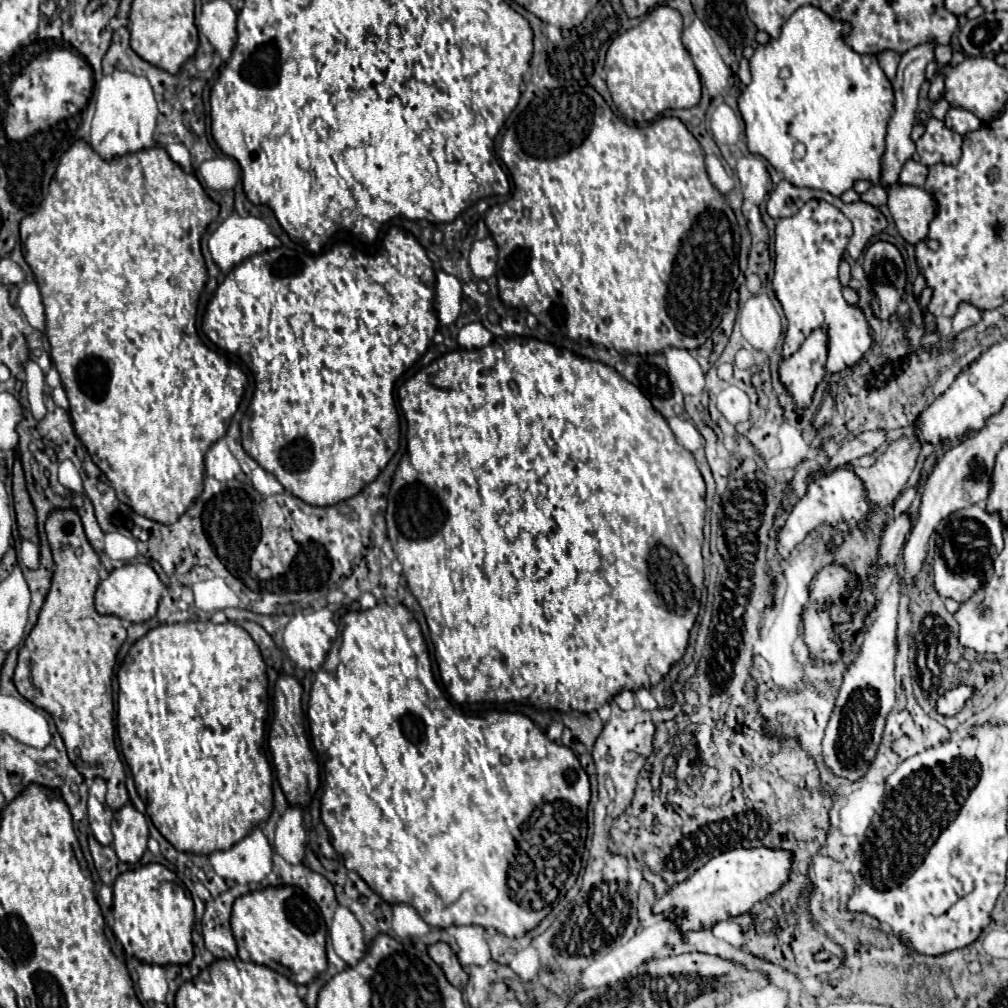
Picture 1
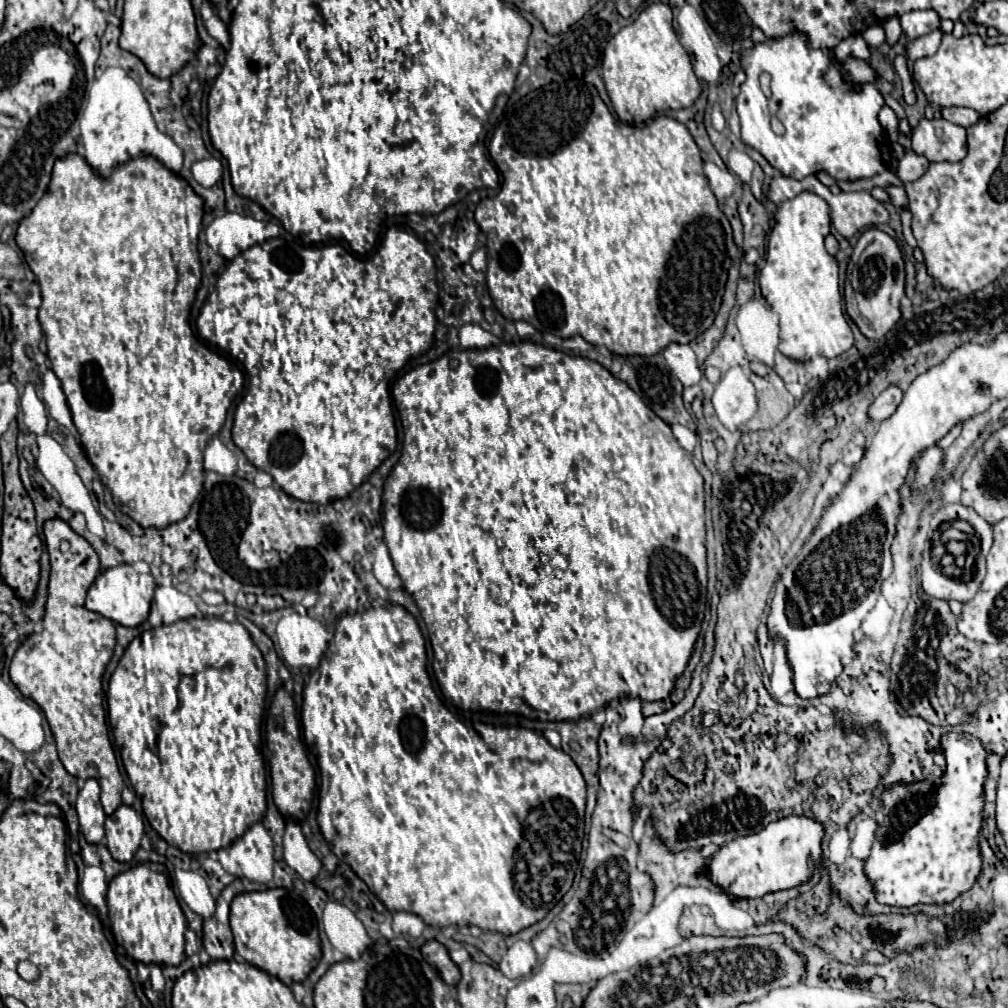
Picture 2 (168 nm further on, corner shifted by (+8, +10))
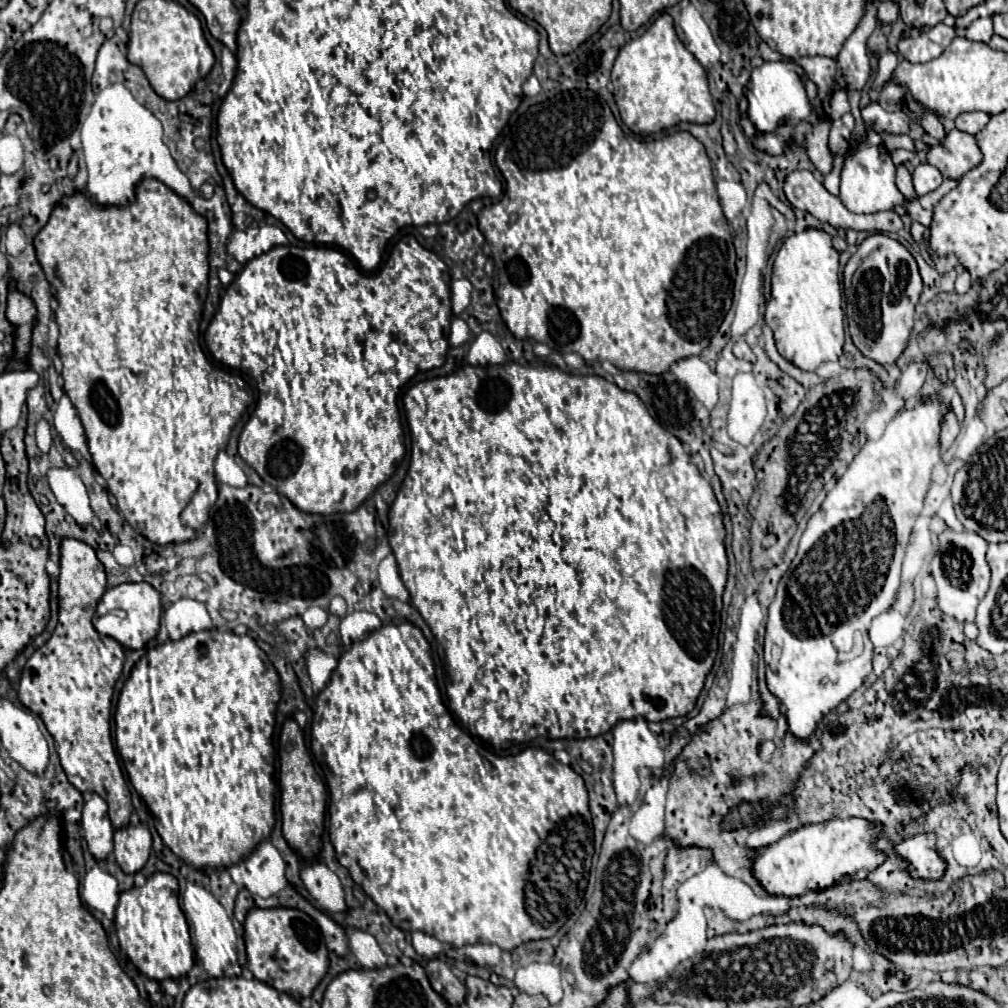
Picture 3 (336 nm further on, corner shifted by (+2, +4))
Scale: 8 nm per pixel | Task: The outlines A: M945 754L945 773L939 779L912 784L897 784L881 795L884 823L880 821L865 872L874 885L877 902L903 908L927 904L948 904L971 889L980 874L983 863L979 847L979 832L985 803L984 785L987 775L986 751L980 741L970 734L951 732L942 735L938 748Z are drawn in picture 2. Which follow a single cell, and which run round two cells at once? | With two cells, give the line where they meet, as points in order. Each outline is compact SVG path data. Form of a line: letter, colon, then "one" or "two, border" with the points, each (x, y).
A: one

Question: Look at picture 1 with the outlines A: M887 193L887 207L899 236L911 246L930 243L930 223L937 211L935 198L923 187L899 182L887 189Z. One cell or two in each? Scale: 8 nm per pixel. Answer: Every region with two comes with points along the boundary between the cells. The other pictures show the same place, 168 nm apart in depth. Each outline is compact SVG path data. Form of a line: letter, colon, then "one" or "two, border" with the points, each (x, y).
A: one

